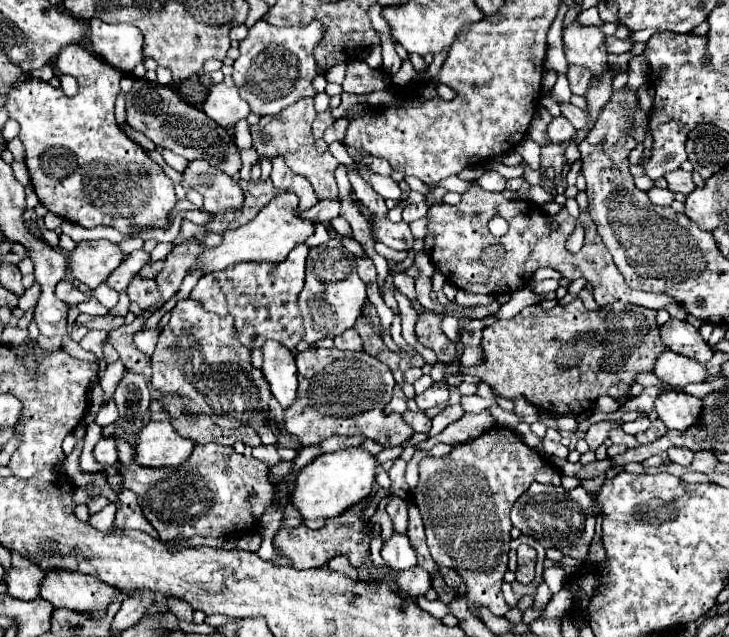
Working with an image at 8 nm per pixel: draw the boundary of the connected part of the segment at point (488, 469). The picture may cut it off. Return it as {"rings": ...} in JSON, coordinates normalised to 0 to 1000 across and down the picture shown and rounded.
{"rings":[[[674,672],[646,694],[624,697],[619,713],[608,719],[580,719],[575,725],[575,760],[569,769],[564,769],[564,782],[580,810],[588,867],[599,889],[621,892],[635,907],[641,929],[632,939],[641,945],[646,964],[654,964],[654,951],[671,954],[671,961],[679,967],[693,967],[698,958],[698,948],[687,929],[701,851],[698,804],[704,788],[726,766],[728,757],[767,763],[770,744],[756,735],[737,706],[726,703],[704,675],[695,672]]]}

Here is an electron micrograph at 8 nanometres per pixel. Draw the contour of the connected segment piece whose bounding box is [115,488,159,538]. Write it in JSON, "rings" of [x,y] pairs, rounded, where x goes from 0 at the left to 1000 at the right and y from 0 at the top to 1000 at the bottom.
{"rings":[[[174,766],[166,772],[166,801],[158,807],[158,826],[166,832],[193,832],[210,845],[218,845],[213,829],[196,810],[193,794],[188,788],[188,776]]]}

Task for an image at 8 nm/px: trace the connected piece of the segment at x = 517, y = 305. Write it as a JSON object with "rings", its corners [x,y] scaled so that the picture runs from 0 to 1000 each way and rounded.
{"rings":[[[717,449],[715,455],[706,455],[701,462],[701,471],[695,477],[690,477],[682,490],[676,490],[674,496],[679,499],[687,499],[687,502],[695,502],[701,496],[706,496],[712,487],[717,487],[720,480],[733,479],[738,471],[759,471],[763,468],[763,458],[754,458],[750,462],[741,462],[739,465],[726,452],[726,449]]]}

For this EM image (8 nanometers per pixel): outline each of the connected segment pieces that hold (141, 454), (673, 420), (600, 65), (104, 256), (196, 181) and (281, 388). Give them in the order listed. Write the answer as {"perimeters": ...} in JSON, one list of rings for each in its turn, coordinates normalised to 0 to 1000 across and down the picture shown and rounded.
{"perimeters":[[[[232,662],[202,666],[185,703],[185,719],[193,732],[243,732],[259,719],[267,694],[246,684],[246,678]]],[[[918,612],[901,622],[898,644],[915,672],[942,675],[959,656],[962,628],[942,622],[934,612]]],[[[794,35],[781,38],[772,50],[775,88],[781,100],[800,104],[822,126],[833,107],[833,78],[827,72],[830,53],[813,41],[797,41]]],[[[119,377],[106,383],[95,405],[97,433],[119,452],[130,452],[169,411],[169,392],[152,377]]],[[[281,251],[259,254],[254,267],[254,289],[278,308],[278,327],[287,336],[306,336],[309,330],[333,327],[333,298],[317,276],[306,273]]],[[[364,537],[361,553],[361,587],[372,606],[374,622],[388,641],[396,641],[407,622],[407,575],[405,559],[396,546],[383,537]]]]}

